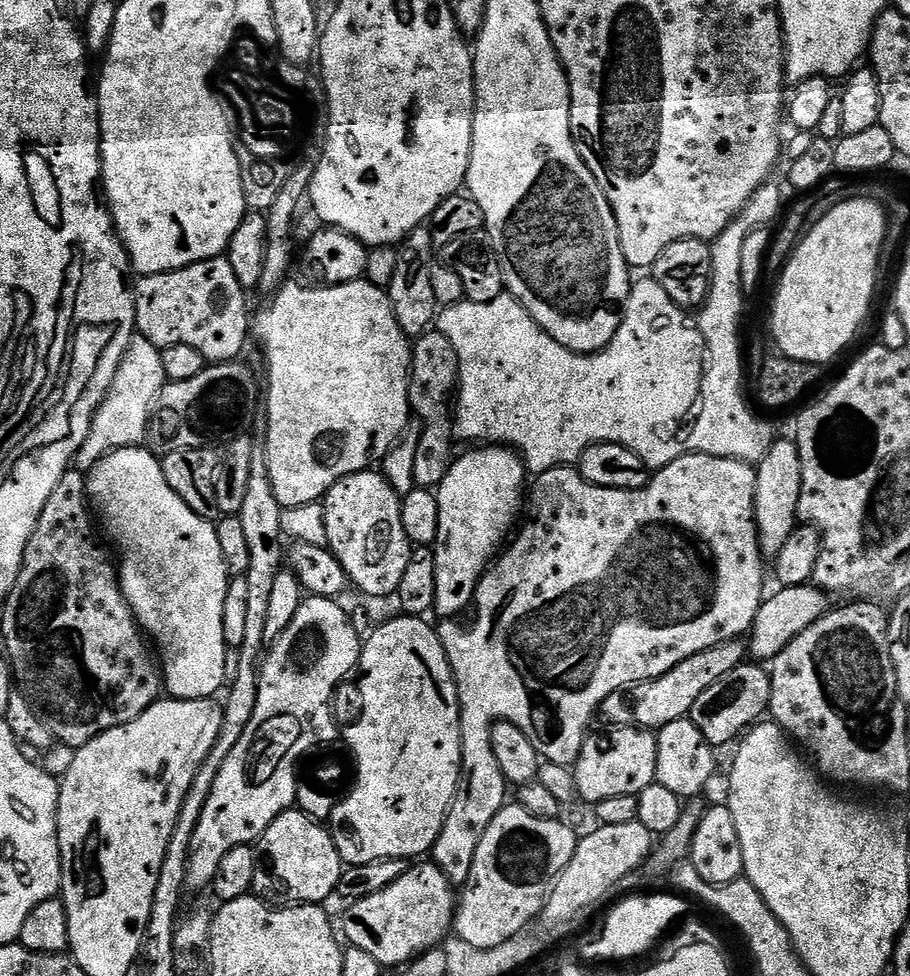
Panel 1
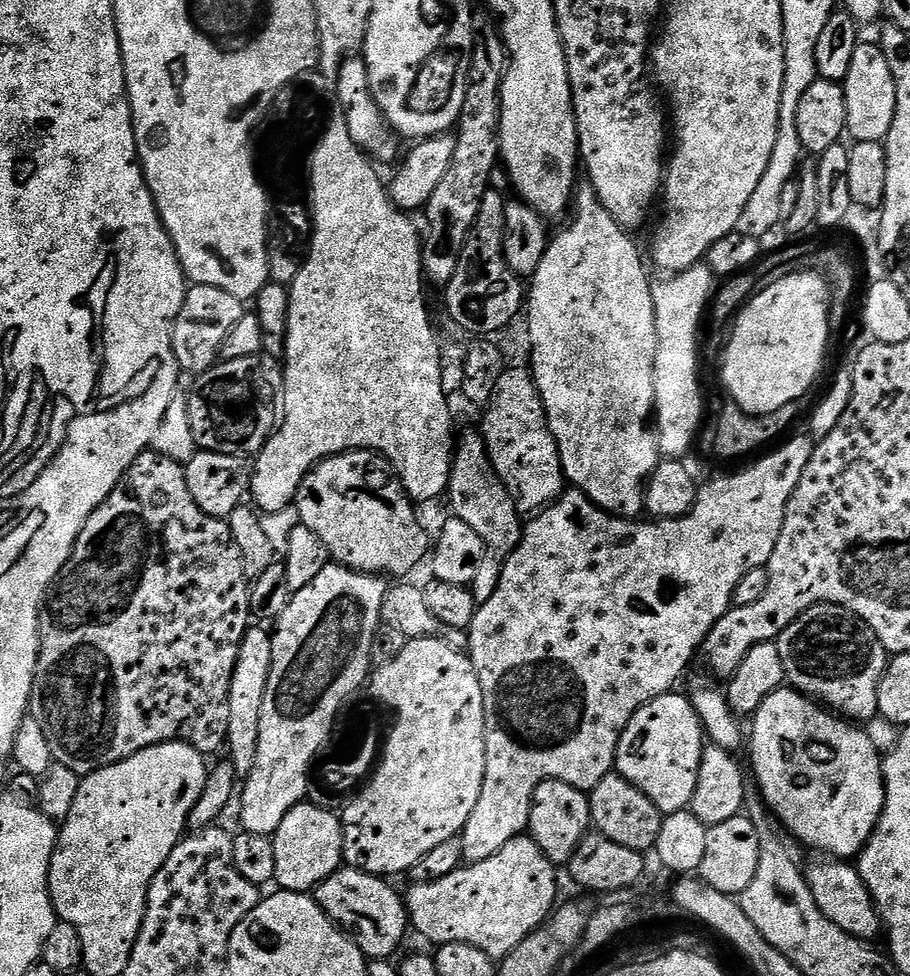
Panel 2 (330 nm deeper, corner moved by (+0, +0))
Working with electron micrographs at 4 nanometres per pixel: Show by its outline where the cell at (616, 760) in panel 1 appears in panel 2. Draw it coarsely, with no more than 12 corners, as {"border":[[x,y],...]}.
{"border":[[687,695],[620,735],[615,771],[662,814],[691,805],[706,733]]}

